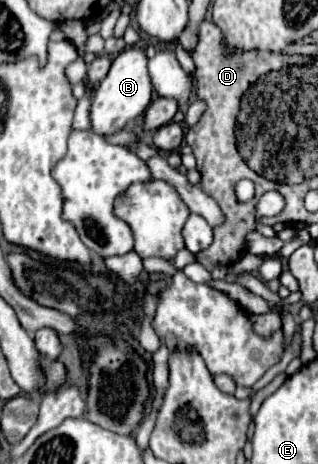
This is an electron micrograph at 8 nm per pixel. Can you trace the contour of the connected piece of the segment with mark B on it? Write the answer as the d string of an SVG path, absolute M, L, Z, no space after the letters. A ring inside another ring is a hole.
M128 48L114 58L108 76L96 86L96 94L92 98L92 106L90 106L92 132L102 136L112 136L148 108L152 84L150 84L146 62L148 62L146 54L138 48Z

